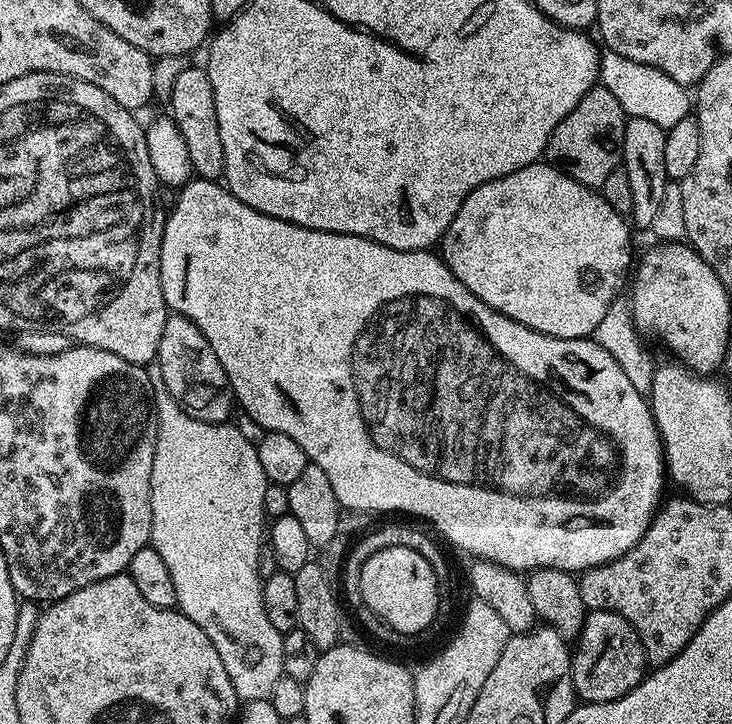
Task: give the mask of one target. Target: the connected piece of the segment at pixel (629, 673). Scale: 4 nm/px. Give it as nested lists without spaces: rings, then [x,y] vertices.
[[[589,611],[584,618],[580,635],[574,641],[572,652],[572,681],[577,697],[589,704],[605,704],[611,700],[621,700],[634,686],[644,681],[650,665],[642,642],[626,622],[613,612]]]

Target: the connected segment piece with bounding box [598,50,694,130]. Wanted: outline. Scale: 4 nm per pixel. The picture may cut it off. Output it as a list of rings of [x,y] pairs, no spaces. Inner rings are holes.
[[[601,51],[598,80],[603,88],[614,94],[614,98],[618,98],[618,106],[622,106],[625,117],[647,118],[654,122],[654,126],[665,130],[682,122],[682,118],[686,118],[694,108],[693,97],[685,85],[674,82],[674,78],[670,78],[670,74],[662,74],[662,70],[654,70],[654,66],[622,58],[622,54]]]

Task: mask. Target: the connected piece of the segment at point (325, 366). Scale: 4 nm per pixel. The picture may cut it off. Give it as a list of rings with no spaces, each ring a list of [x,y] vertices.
[[[193,178],[175,193],[176,205],[172,213],[167,213],[162,234],[162,254],[160,255],[160,277],[162,278],[162,294],[166,298],[169,309],[173,313],[184,316],[190,322],[202,330],[206,336],[206,342],[210,342],[210,350],[218,354],[218,362],[222,362],[222,370],[226,370],[228,388],[230,389],[239,411],[264,428],[265,432],[277,432],[287,434],[294,438],[298,446],[307,454],[309,461],[316,464],[326,473],[326,479],[330,486],[334,486],[334,498],[338,498],[341,509],[352,512],[413,512],[424,520],[432,520],[432,524],[453,544],[464,552],[469,552],[472,558],[488,560],[491,563],[501,564],[510,571],[527,574],[535,568],[557,568],[563,572],[579,574],[588,571],[589,568],[605,564],[611,560],[625,556],[628,551],[646,534],[646,530],[652,525],[652,519],[659,512],[662,501],[665,499],[664,480],[666,484],[666,469],[664,466],[664,447],[658,434],[658,426],[652,417],[652,405],[638,390],[634,390],[634,382],[626,378],[622,366],[602,350],[602,346],[595,339],[585,338],[554,338],[542,334],[538,330],[530,330],[530,326],[522,326],[522,322],[514,322],[512,318],[506,318],[498,310],[486,306],[458,278],[454,278],[452,271],[444,265],[443,259],[435,251],[421,250],[419,252],[407,252],[406,250],[394,250],[390,246],[382,246],[378,242],[368,240],[365,236],[351,236],[350,234],[334,234],[326,230],[310,230],[306,226],[298,226],[286,222],[282,218],[274,218],[270,214],[262,214],[246,202],[242,202],[232,192],[229,192],[223,183],[214,180],[201,180]]]

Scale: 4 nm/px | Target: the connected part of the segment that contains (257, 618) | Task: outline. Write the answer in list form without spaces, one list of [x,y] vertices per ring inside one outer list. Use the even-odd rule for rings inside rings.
[[[153,362],[147,365],[148,377],[152,383],[152,395],[156,402],[156,449],[154,450],[154,466],[152,467],[152,538],[151,547],[162,554],[162,562],[166,562],[166,570],[170,570],[170,582],[174,582],[176,595],[176,608],[184,613],[210,642],[214,642],[214,650],[218,650],[218,658],[222,658],[222,666],[226,666],[226,674],[230,674],[230,682],[234,682],[234,690],[241,701],[266,700],[271,697],[274,682],[284,675],[282,666],[282,642],[284,637],[281,632],[274,630],[270,618],[266,618],[266,606],[262,602],[264,582],[260,572],[260,548],[266,544],[266,517],[262,502],[266,499],[266,486],[269,484],[266,474],[262,470],[262,462],[258,462],[256,444],[247,441],[239,433],[237,425],[232,422],[222,424],[207,424],[190,418],[174,402],[174,398],[166,390],[162,382],[162,370],[159,364]]]

